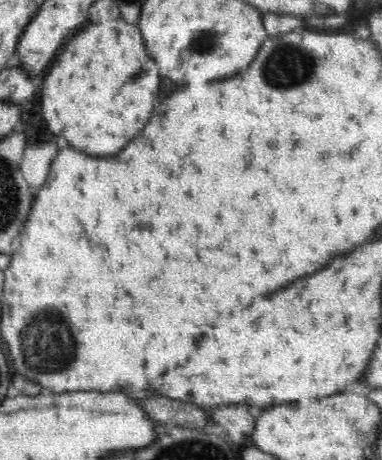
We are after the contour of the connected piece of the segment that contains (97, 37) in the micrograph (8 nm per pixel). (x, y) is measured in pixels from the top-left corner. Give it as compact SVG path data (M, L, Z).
M122 19L88 25L56 55L56 63L50 71L52 73L45 73L39 83L38 98L42 99L42 117L46 119L52 133L66 137L72 147L82 149L88 155L102 157L118 153L146 125L154 109L154 99L160 93L160 73L144 49L140 29Z

